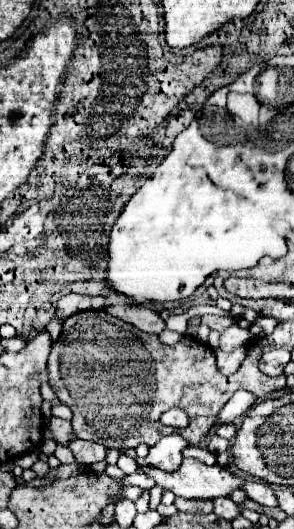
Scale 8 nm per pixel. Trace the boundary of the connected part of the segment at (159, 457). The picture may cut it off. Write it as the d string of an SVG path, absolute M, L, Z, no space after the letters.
M176 433L164 435L160 439L160 443L150 447L148 457L144 461L138 461L138 463L140 465L152 465L152 467L158 467L158 469L164 469L164 471L176 471L182 463L182 449L186 445L188 443Z

